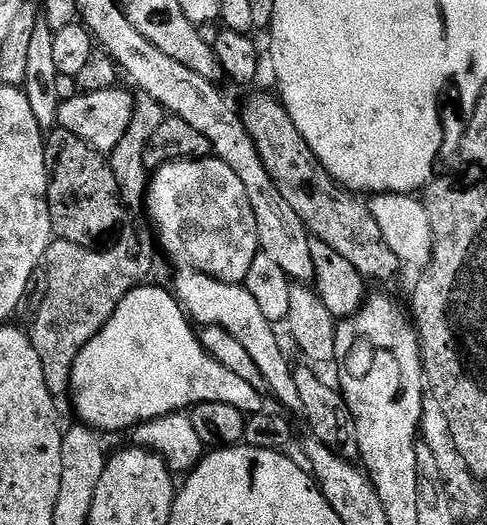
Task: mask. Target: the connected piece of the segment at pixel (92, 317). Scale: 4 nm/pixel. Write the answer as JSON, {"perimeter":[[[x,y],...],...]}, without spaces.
{"perimeter":[[[149,228],[146,229],[139,233],[134,229],[128,230],[126,234],[123,232],[117,238],[119,241],[103,253],[67,241],[51,240],[50,250],[44,258],[44,304],[28,332],[32,347],[40,355],[48,391],[56,399],[65,398],[70,392],[76,355],[80,355],[80,351],[84,351],[84,347],[102,330],[104,323],[112,319],[116,307],[120,307],[120,299],[124,299],[124,295],[131,293],[149,278],[146,276],[154,265],[156,237]]]}

